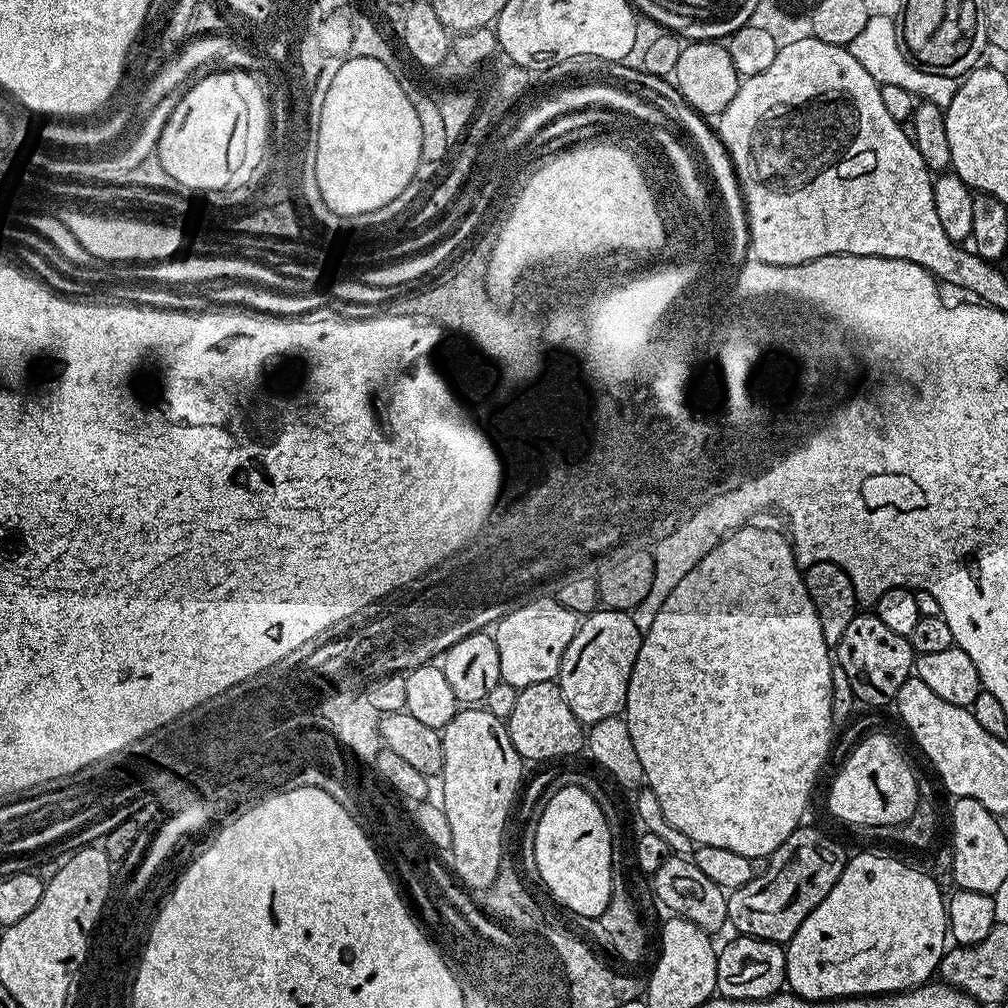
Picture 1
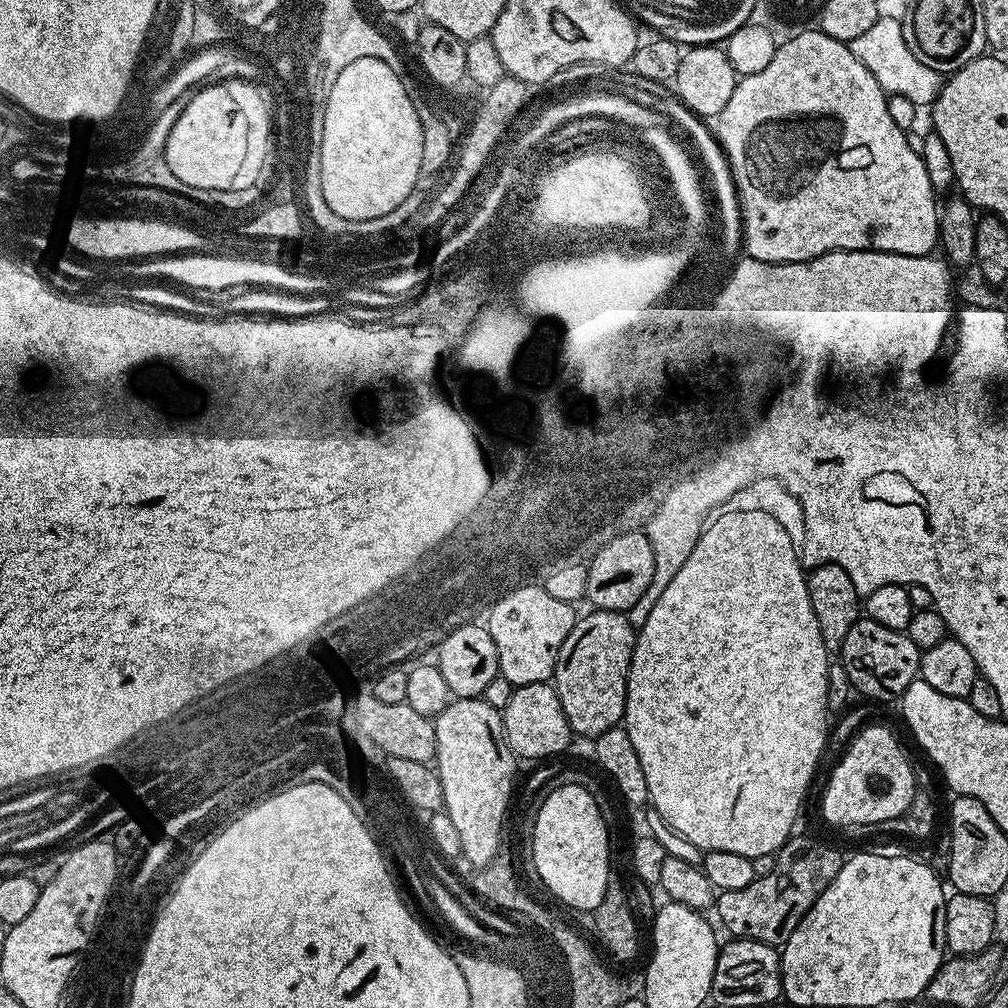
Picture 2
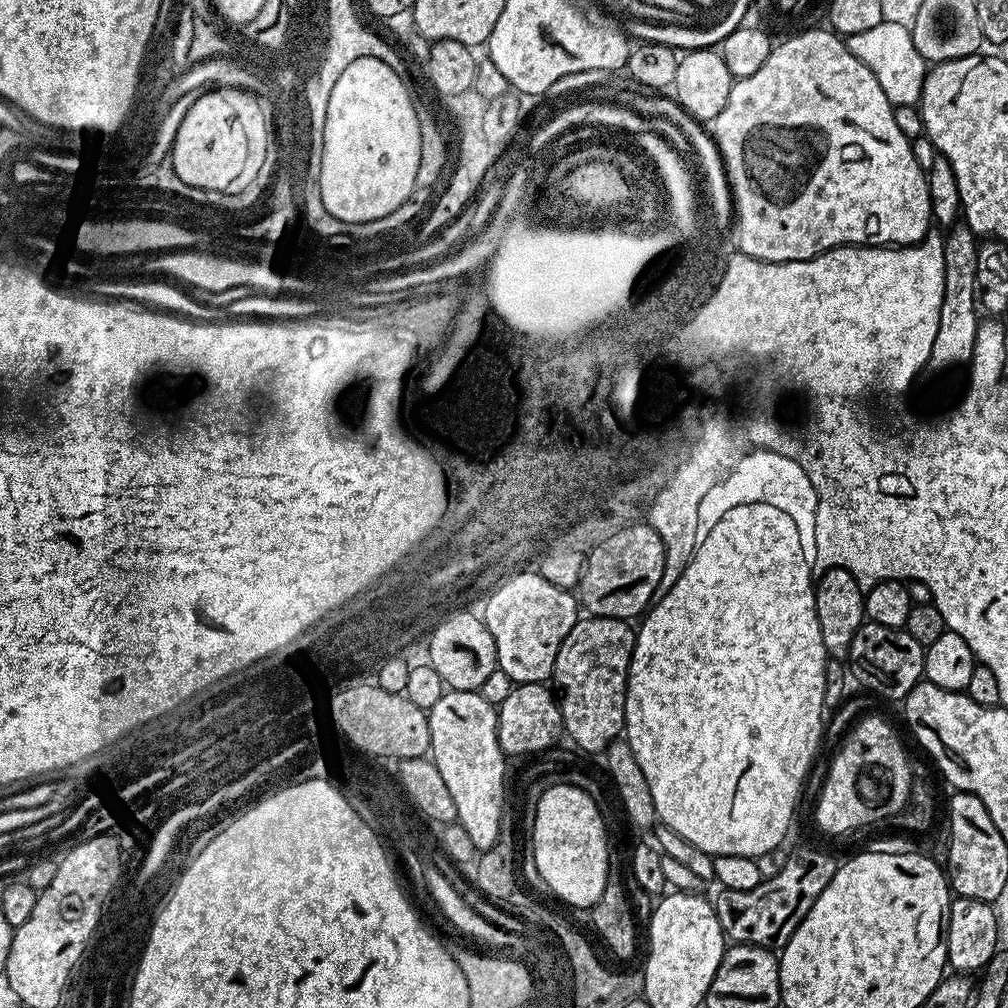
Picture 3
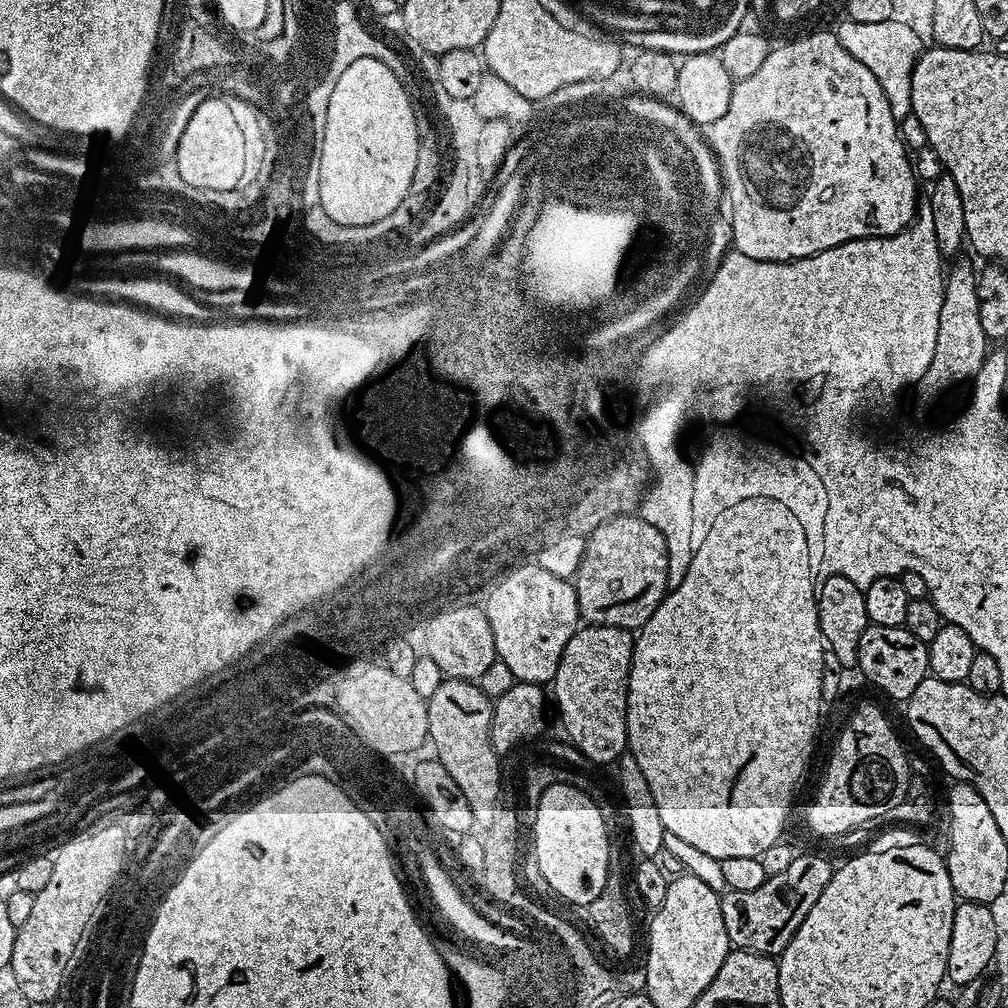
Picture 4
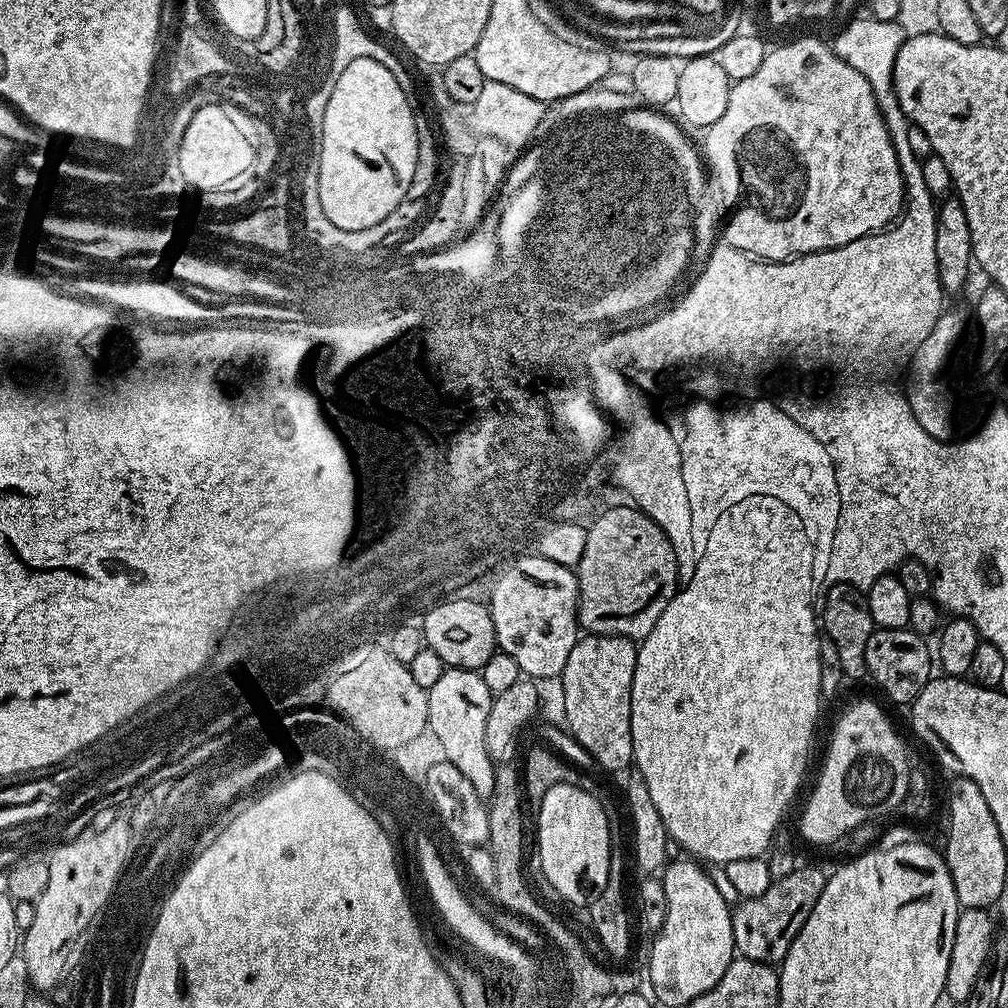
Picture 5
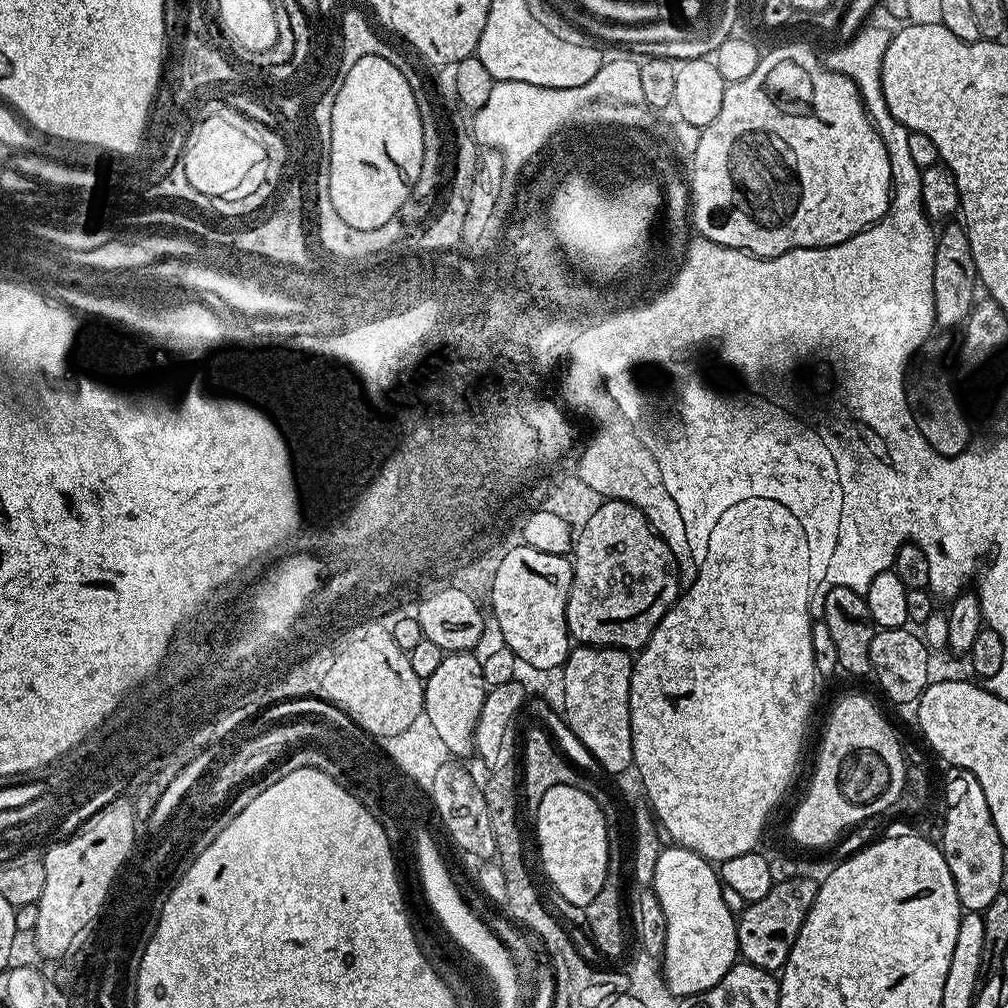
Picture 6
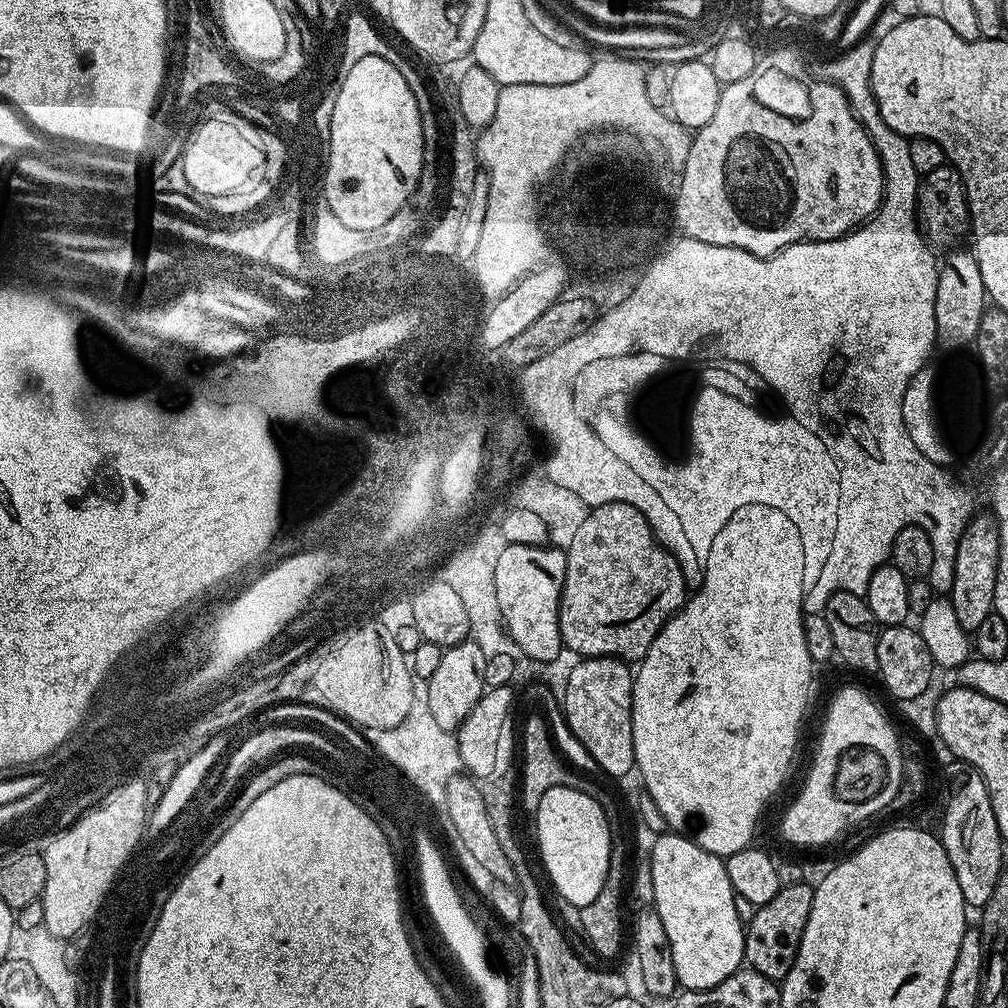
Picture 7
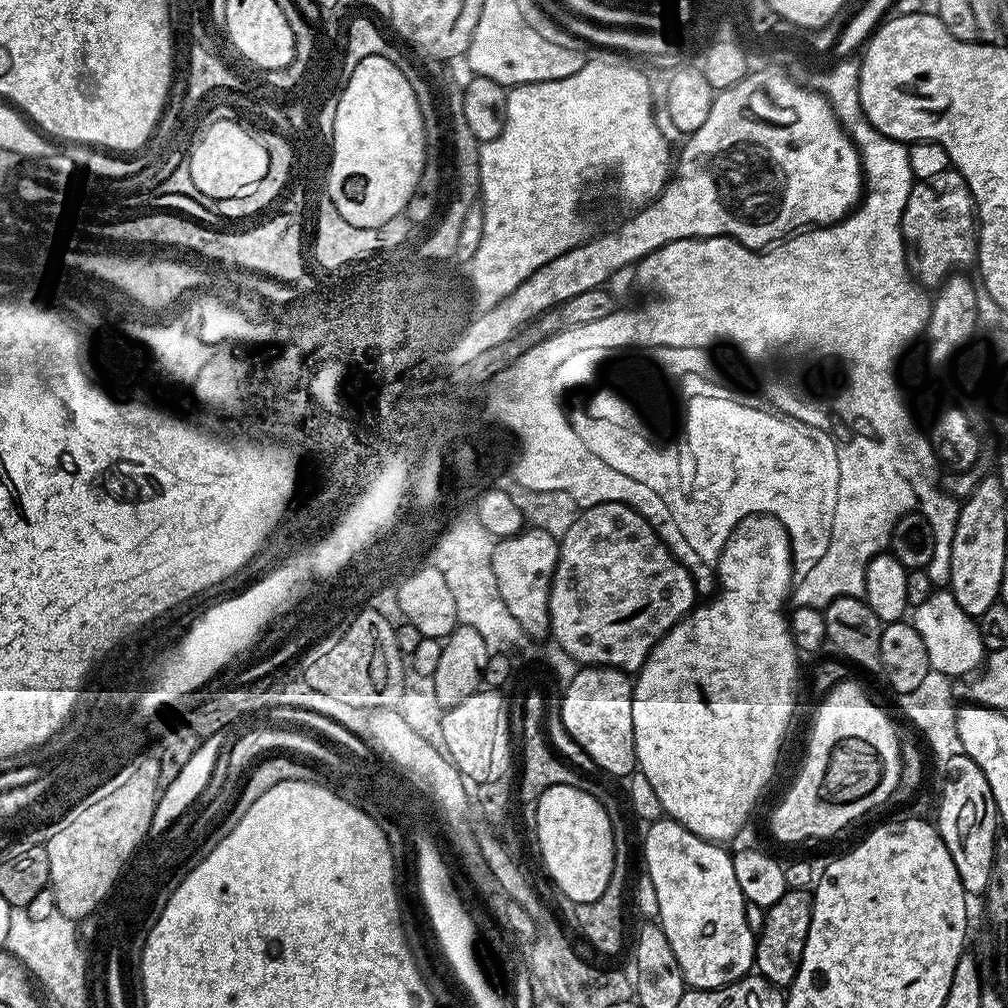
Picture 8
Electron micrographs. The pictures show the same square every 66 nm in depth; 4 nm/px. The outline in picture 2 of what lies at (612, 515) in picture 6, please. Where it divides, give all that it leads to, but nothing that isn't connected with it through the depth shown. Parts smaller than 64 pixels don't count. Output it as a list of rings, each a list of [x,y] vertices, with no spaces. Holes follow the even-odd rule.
[[[632,531],[615,537],[608,543],[601,543],[596,550],[596,557],[593,558],[592,564],[589,563],[587,565],[587,603],[592,603],[591,607],[601,612],[627,613],[628,609],[633,608],[638,602],[638,598],[642,598],[642,594],[646,594],[646,590],[650,586],[651,580],[654,578],[655,560],[651,542],[648,541],[644,532]]]

